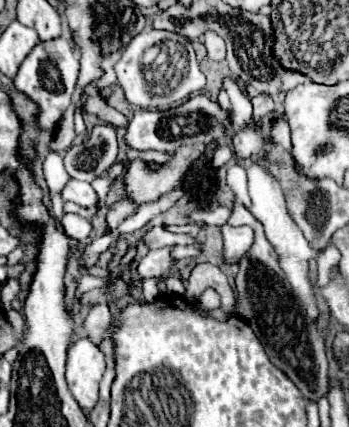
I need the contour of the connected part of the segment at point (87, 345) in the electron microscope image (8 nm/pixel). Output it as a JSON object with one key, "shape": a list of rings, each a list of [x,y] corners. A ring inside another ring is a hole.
{"shape":[[[78,338],[68,348],[66,380],[72,396],[82,410],[92,410],[98,402],[98,384],[106,370],[106,358],[102,350],[90,342],[90,338]]]}

